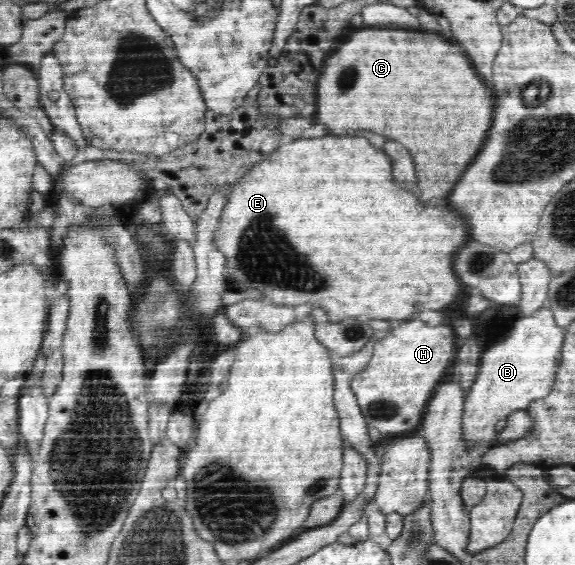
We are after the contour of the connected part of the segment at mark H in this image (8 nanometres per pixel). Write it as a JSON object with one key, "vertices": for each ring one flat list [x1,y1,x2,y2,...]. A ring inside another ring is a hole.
{"vertices":[[404,320,389,330,382,340,375,343,371,360,360,373,353,375,350,382,350,389,357,397,368,427,378,429,383,437,395,438,410,435,423,425,427,403,434,395,434,389,444,381,446,371,452,367,454,361,456,351,454,331,448,321,446,325,430,326,421,320]]}

